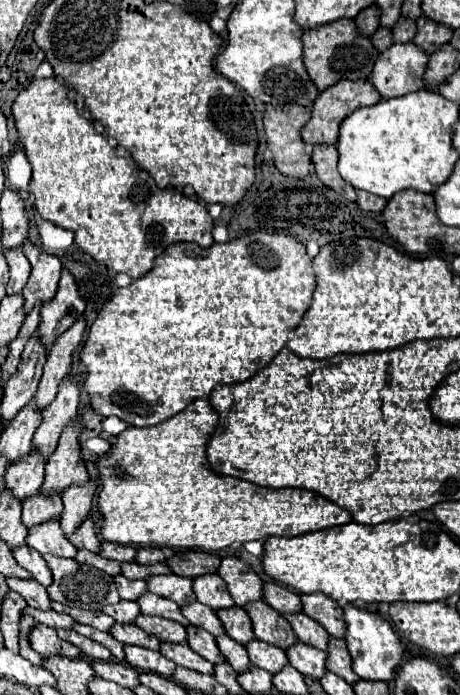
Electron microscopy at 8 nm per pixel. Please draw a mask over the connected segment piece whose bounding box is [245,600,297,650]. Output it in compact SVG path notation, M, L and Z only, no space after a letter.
M259 600L255 604L247 604L245 610L253 620L253 632L257 640L273 644L283 650L291 648L297 642L291 624L279 612L275 612L267 602Z

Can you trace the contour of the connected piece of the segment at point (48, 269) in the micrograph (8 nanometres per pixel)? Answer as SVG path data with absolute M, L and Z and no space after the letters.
M25 240L23 244L23 252L27 260L31 262L31 276L23 288L23 298L25 298L23 310L25 314L29 314L35 302L45 304L47 300L55 296L59 276L61 276L61 262L57 256L45 254L37 246L33 246L29 240Z

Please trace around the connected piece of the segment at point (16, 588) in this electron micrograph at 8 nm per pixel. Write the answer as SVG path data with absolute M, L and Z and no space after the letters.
M7 578L7 586L13 592L19 592L31 608L51 610L51 600L47 596L47 588L35 580L21 580L21 578Z

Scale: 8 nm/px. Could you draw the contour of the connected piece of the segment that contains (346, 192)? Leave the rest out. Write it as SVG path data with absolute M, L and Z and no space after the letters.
M315 144L313 146L313 154L311 154L311 164L315 168L315 174L319 176L319 180L327 188L335 190L345 200L355 202L355 188L351 188L351 184L347 184L337 172L335 146L331 146L331 144Z

